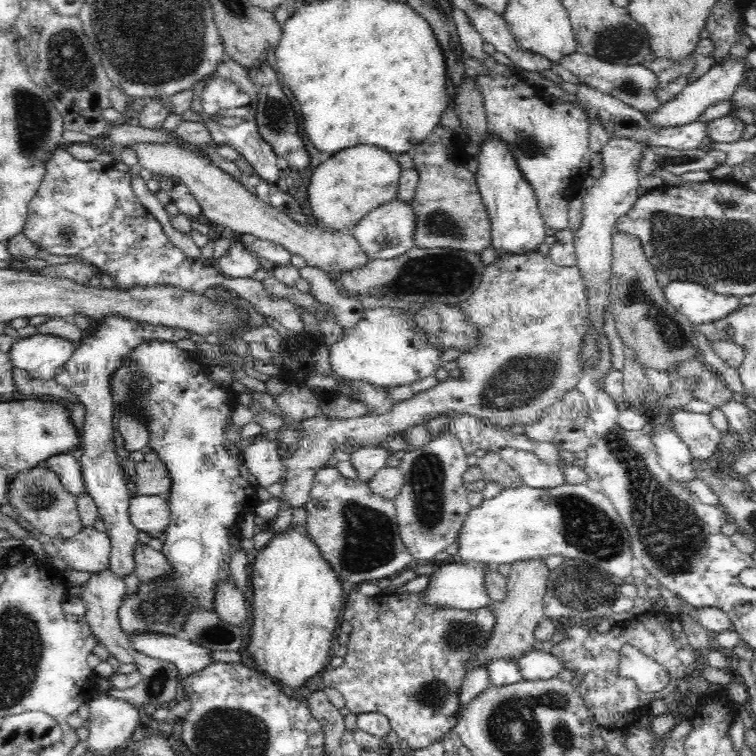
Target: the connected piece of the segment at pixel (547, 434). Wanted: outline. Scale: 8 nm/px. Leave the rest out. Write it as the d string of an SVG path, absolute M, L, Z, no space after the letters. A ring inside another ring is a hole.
M577 387L560 396L560 400L550 404L543 413L538 422L525 426L526 435L571 453L587 451L591 441L584 426L589 412L586 399Z

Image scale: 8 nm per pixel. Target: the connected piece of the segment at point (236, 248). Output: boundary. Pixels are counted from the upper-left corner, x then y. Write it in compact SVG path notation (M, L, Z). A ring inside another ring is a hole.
M235 240L226 254L213 260L219 271L228 278L250 278L260 266L260 258L246 251L241 240Z

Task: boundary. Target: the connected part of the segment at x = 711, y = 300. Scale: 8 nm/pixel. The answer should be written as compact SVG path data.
M672 280L663 289L666 300L695 328L720 320L743 306L737 296L718 294L694 281Z

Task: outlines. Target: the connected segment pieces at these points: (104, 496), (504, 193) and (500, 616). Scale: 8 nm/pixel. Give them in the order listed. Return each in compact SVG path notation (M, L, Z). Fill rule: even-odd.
M108 315L97 322L90 333L84 334L77 343L72 356L54 376L54 380L76 395L85 406L85 420L83 430L84 454L79 460L86 493L97 505L98 515L102 517L106 526L106 533L111 540L111 555L109 569L118 579L135 572L134 546L138 542L139 531L131 524L128 513L131 500L131 484L122 475L122 460L119 460L115 449L114 426L116 425L116 408L111 393L111 376L121 365L121 360L133 348L151 340L166 340L175 343L182 338L192 336L186 329L176 329L166 326L140 323L120 315Z
M486 132L476 159L479 167L477 185L491 220L492 248L497 257L506 254L526 255L535 252L546 236L546 225L537 205L534 189L518 168L515 156L497 136Z
M522 560L514 562L508 574L506 589L508 597L502 601L494 601L488 606L493 612L495 623L489 639L484 643L473 659L467 664L467 670L474 670L478 666L486 666L494 660L514 660L534 649L536 637L534 634L537 624L546 618L543 598L548 590L549 574L552 572L542 560Z

